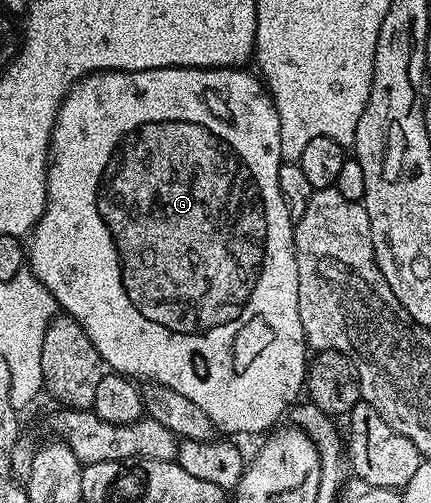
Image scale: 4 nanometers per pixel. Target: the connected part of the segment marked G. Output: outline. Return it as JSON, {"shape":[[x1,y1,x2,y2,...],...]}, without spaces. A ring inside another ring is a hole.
{"shape":[[159,67,145,71,95,71,93,75,85,75,77,83,73,83,60,112,56,114,56,124,52,130,52,146,48,148,48,207,42,213,36,226,30,232,30,240,26,247,26,263,36,272,38,281,56,298,56,306,63,314,69,315,94,341,98,353,105,364,115,374,126,375,133,380,158,383,161,387,174,389,174,393,182,393,182,397,190,397,206,417,210,417,213,428,229,431,232,435,256,435,259,431,268,433,281,422,280,419,289,414,290,408,301,398,306,387,306,376,310,362,309,352,304,342,302,321,298,317,298,261,296,260,296,240,294,238,294,220,288,213,288,206,282,197,282,189,278,189,278,173,280,172,282,137,278,113,267,86,248,69,238,67]]}

